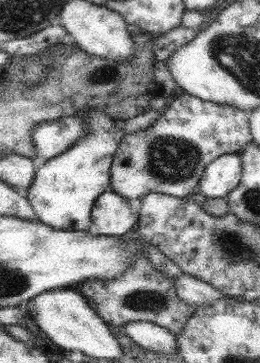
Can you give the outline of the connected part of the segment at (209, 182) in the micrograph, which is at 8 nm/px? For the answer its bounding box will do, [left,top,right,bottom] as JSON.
[199,153,241,199]

